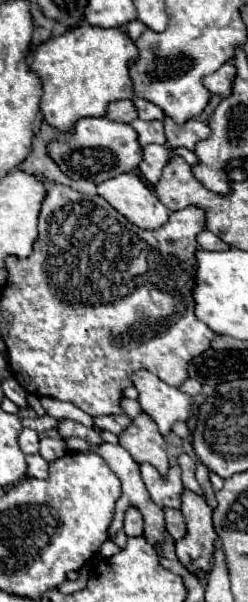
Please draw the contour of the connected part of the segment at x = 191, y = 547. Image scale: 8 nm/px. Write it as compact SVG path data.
M184 491L182 515L186 519L188 533L176 541L176 557L190 573L202 571L208 575L212 571L214 543L218 539L212 527L212 509L192 491Z

